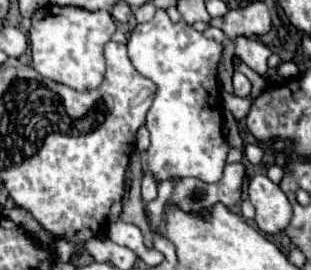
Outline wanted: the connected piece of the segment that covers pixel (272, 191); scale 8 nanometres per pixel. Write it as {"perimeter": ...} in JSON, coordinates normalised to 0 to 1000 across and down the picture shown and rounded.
{"perimeter":[[[817,648],[797,678],[797,737],[823,767],[823,833],[842,863],[887,870],[913,856],[939,804],[939,767],[907,700],[855,648]]]}

